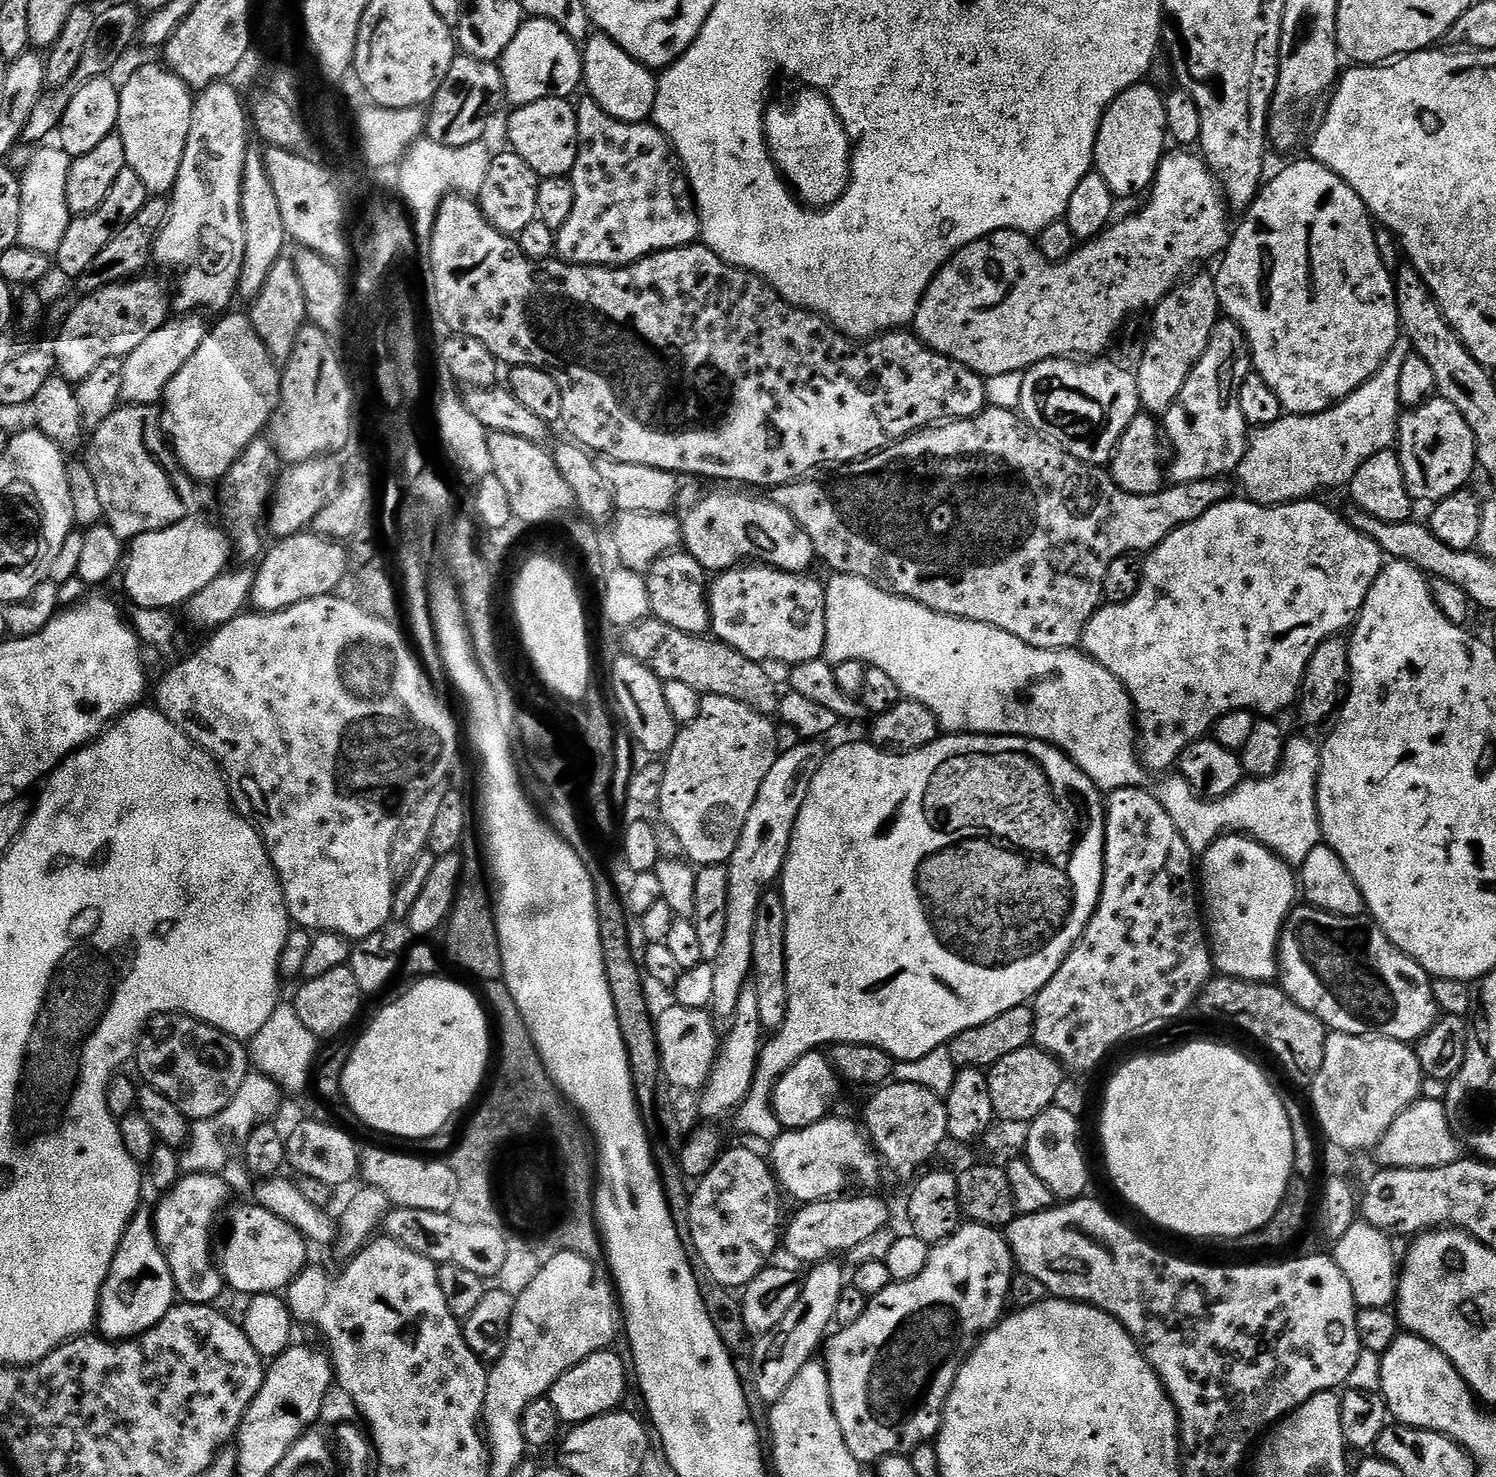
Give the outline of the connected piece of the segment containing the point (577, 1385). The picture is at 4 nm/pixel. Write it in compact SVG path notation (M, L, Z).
M616 1350L595 1352L590 1354L590 1358L578 1362L578 1366L562 1374L562 1378L558 1378L558 1382L554 1382L554 1386L548 1391L547 1399L554 1402L554 1410L558 1410L565 1425L575 1426L590 1418L617 1411L629 1391L628 1380L630 1384L629 1373L628 1376L624 1373L624 1364Z

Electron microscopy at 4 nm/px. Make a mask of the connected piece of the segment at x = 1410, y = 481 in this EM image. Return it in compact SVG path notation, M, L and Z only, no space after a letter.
M1439 398L1427 400L1417 408L1409 408L1400 417L1398 451L1406 490L1413 501L1435 502L1469 487L1472 471L1477 471L1476 447L1466 426L1466 418L1451 404Z

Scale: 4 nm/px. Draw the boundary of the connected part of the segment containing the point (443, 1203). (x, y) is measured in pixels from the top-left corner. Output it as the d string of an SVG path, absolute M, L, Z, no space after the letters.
M364 1148L360 1153L359 1175L364 1176L363 1183L369 1188L382 1190L389 1205L410 1210L430 1210L431 1212L453 1211L452 1207L460 1200L460 1187L454 1170L443 1159L423 1160L420 1156L407 1156L404 1152L391 1152L388 1148Z

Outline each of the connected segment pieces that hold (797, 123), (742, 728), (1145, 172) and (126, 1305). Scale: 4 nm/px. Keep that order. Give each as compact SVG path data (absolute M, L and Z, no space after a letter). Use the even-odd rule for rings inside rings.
M800 90L785 112L767 113L764 139L781 176L809 209L831 206L848 189L852 174L852 152L842 122L823 92Z
M705 695L700 702L698 718L677 731L674 746L663 761L664 777L658 811L664 819L661 820L663 827L678 834L684 856L693 865L727 865L734 854L742 826L746 826L746 818L750 818L750 806L754 806L754 798L758 798L758 790L762 790L762 782L766 774L770 774L770 766L778 755L777 725L772 723L769 717L750 710L750 706L742 702L734 702L734 698Z
M1148 82L1135 84L1133 88L1114 98L1098 126L1098 138L1094 146L1094 171L1106 178L1106 186L1110 186L1117 201L1128 200L1139 192L1147 193L1156 178L1160 159L1166 155L1164 140L1166 144L1168 139L1162 92L1151 88Z
M141 1206L134 1214L134 1218L126 1226L122 1234L122 1242L114 1254L114 1262L108 1271L104 1289L100 1292L100 1310L98 1313L98 1332L105 1340L130 1340L150 1330L162 1318L166 1318L168 1311L177 1303L178 1293L176 1283L170 1274L170 1266L158 1246L156 1228L152 1225L154 1212L151 1207Z

